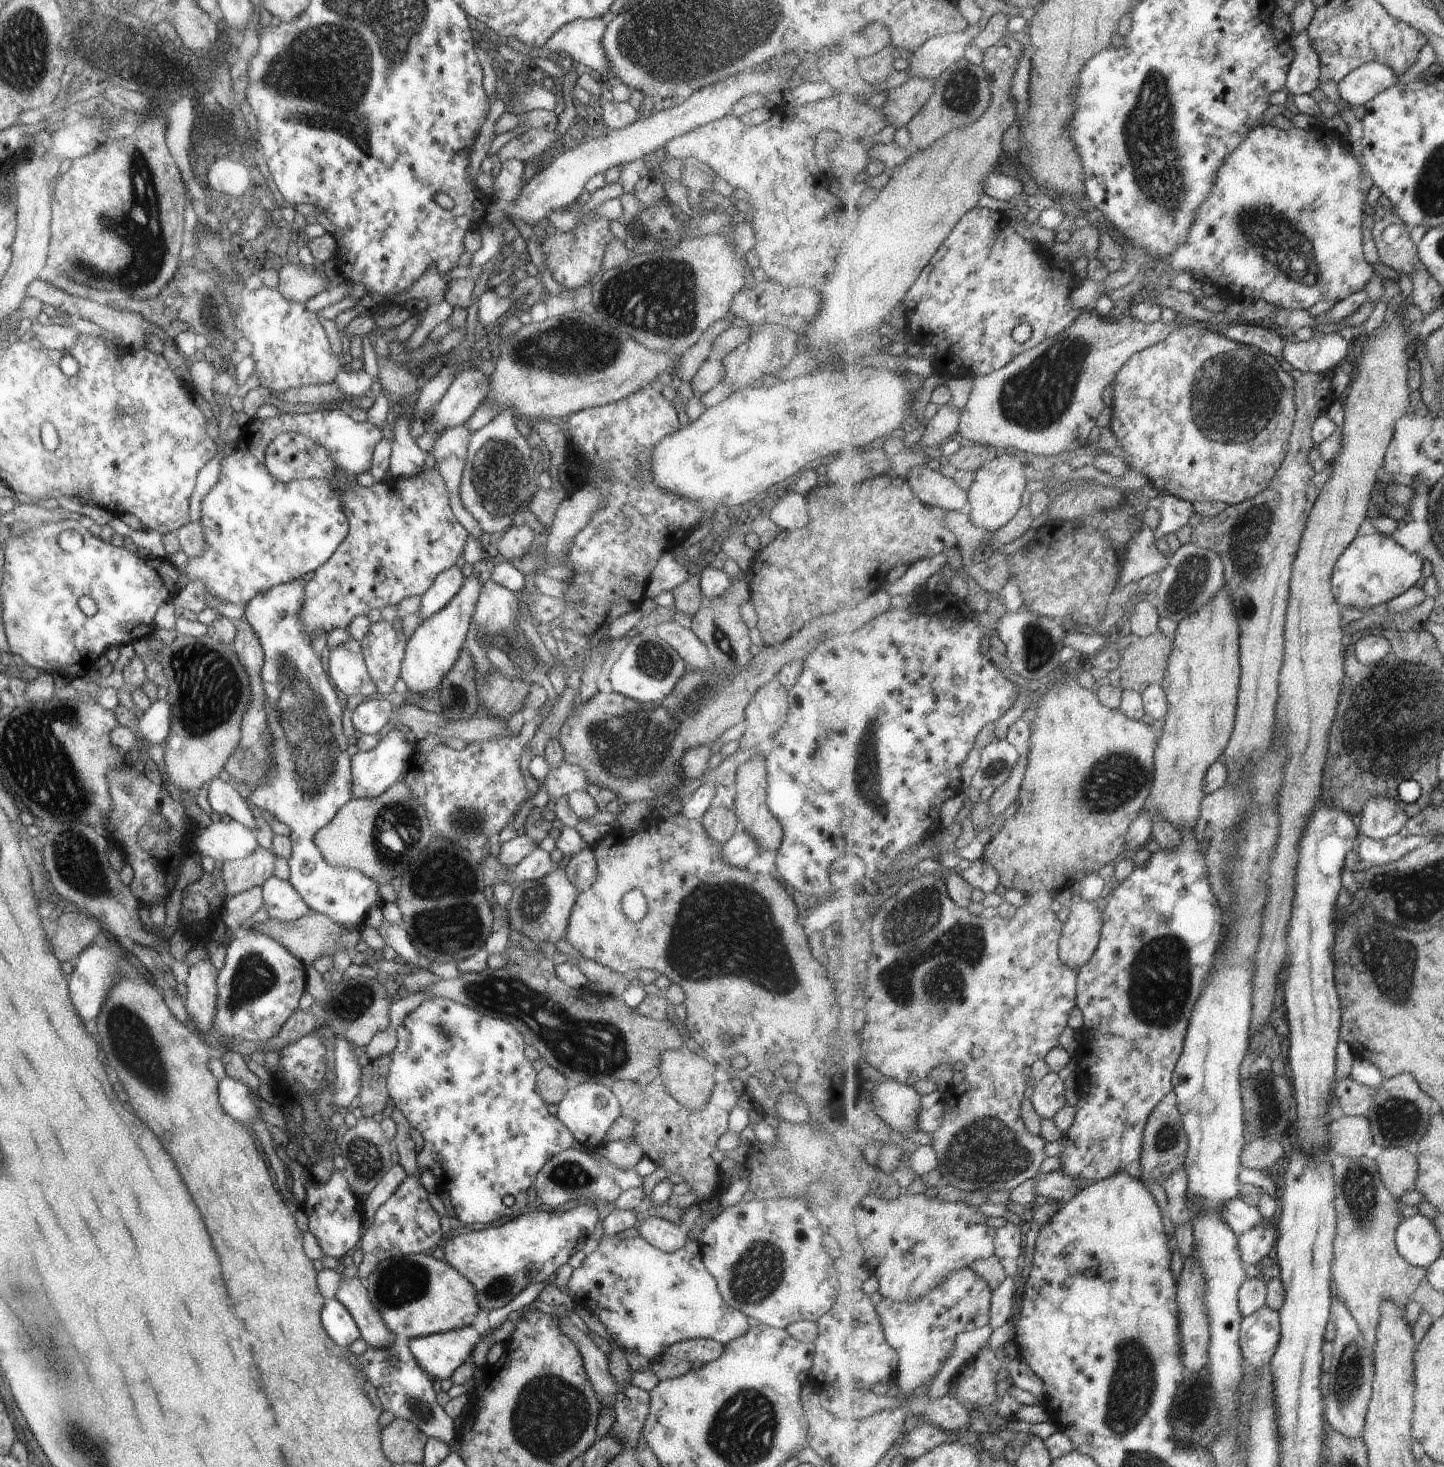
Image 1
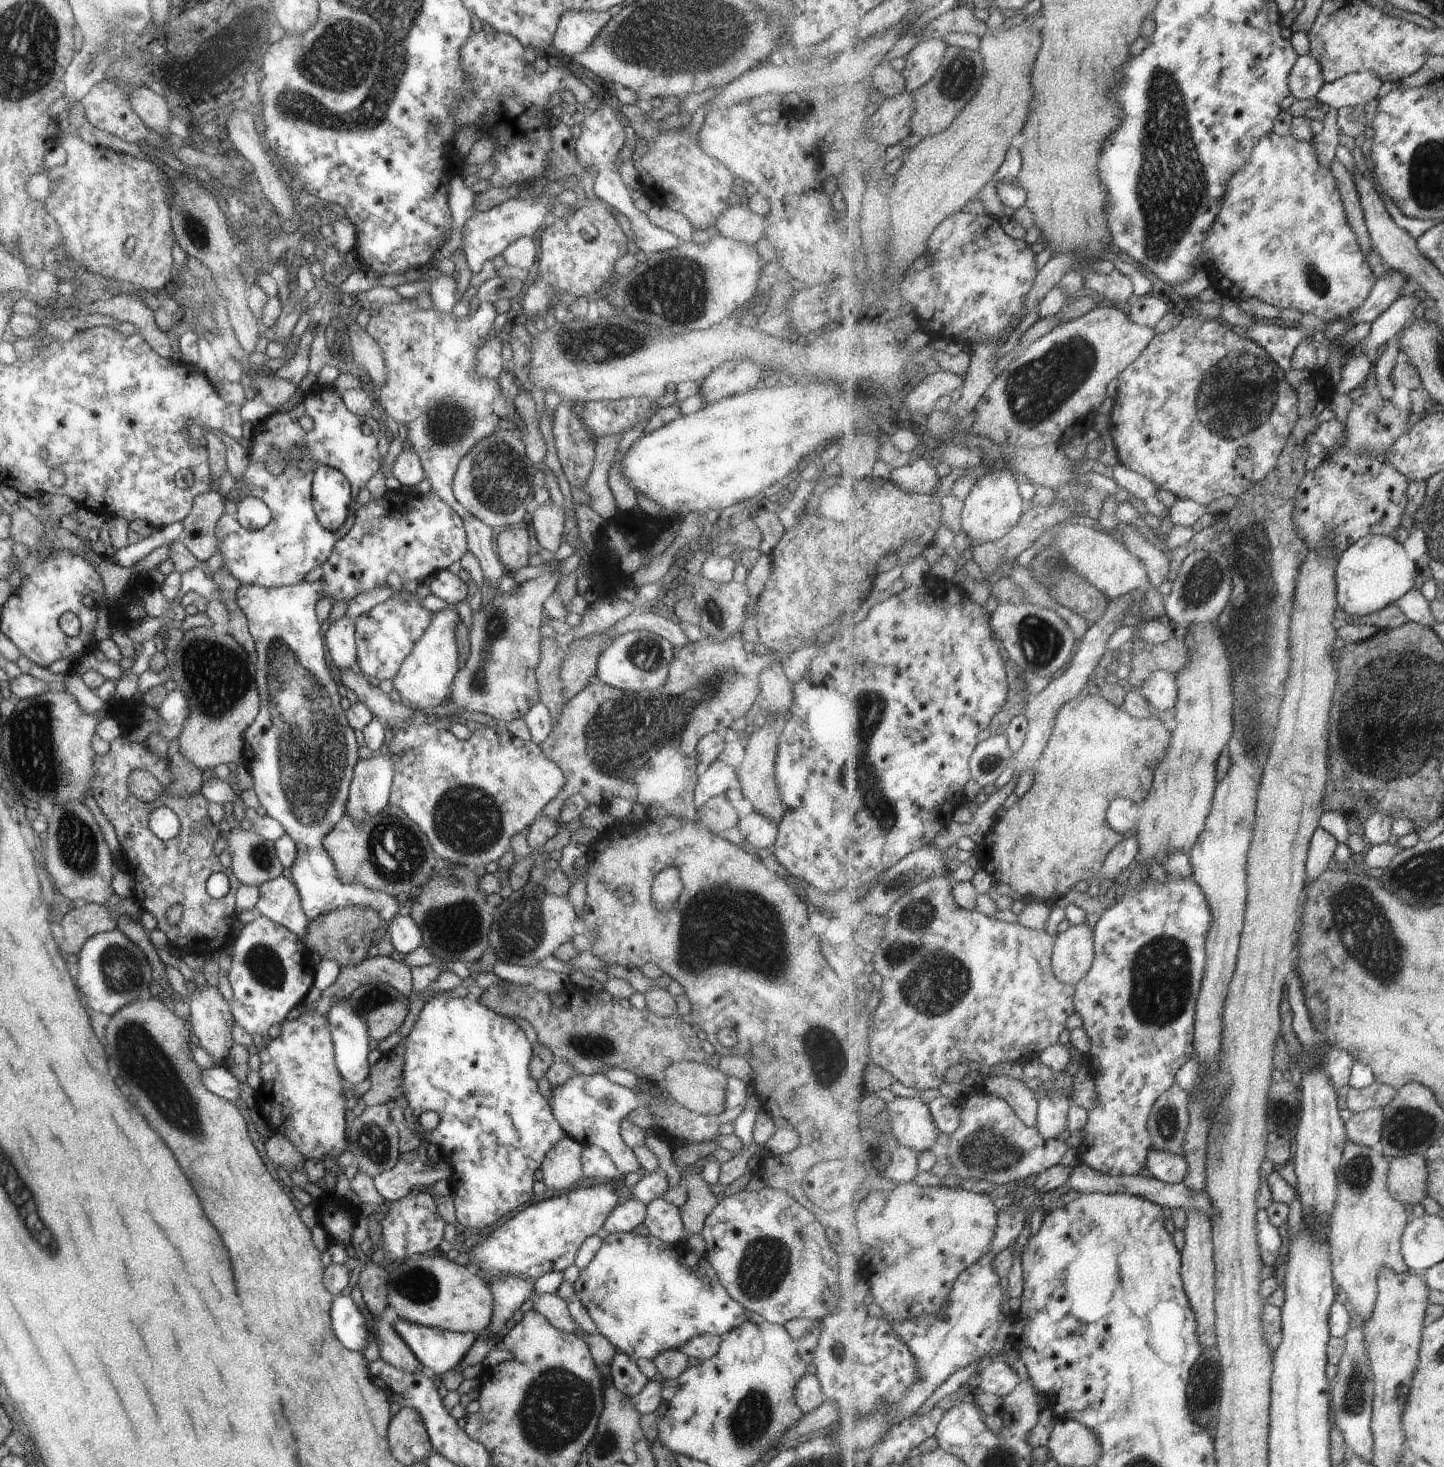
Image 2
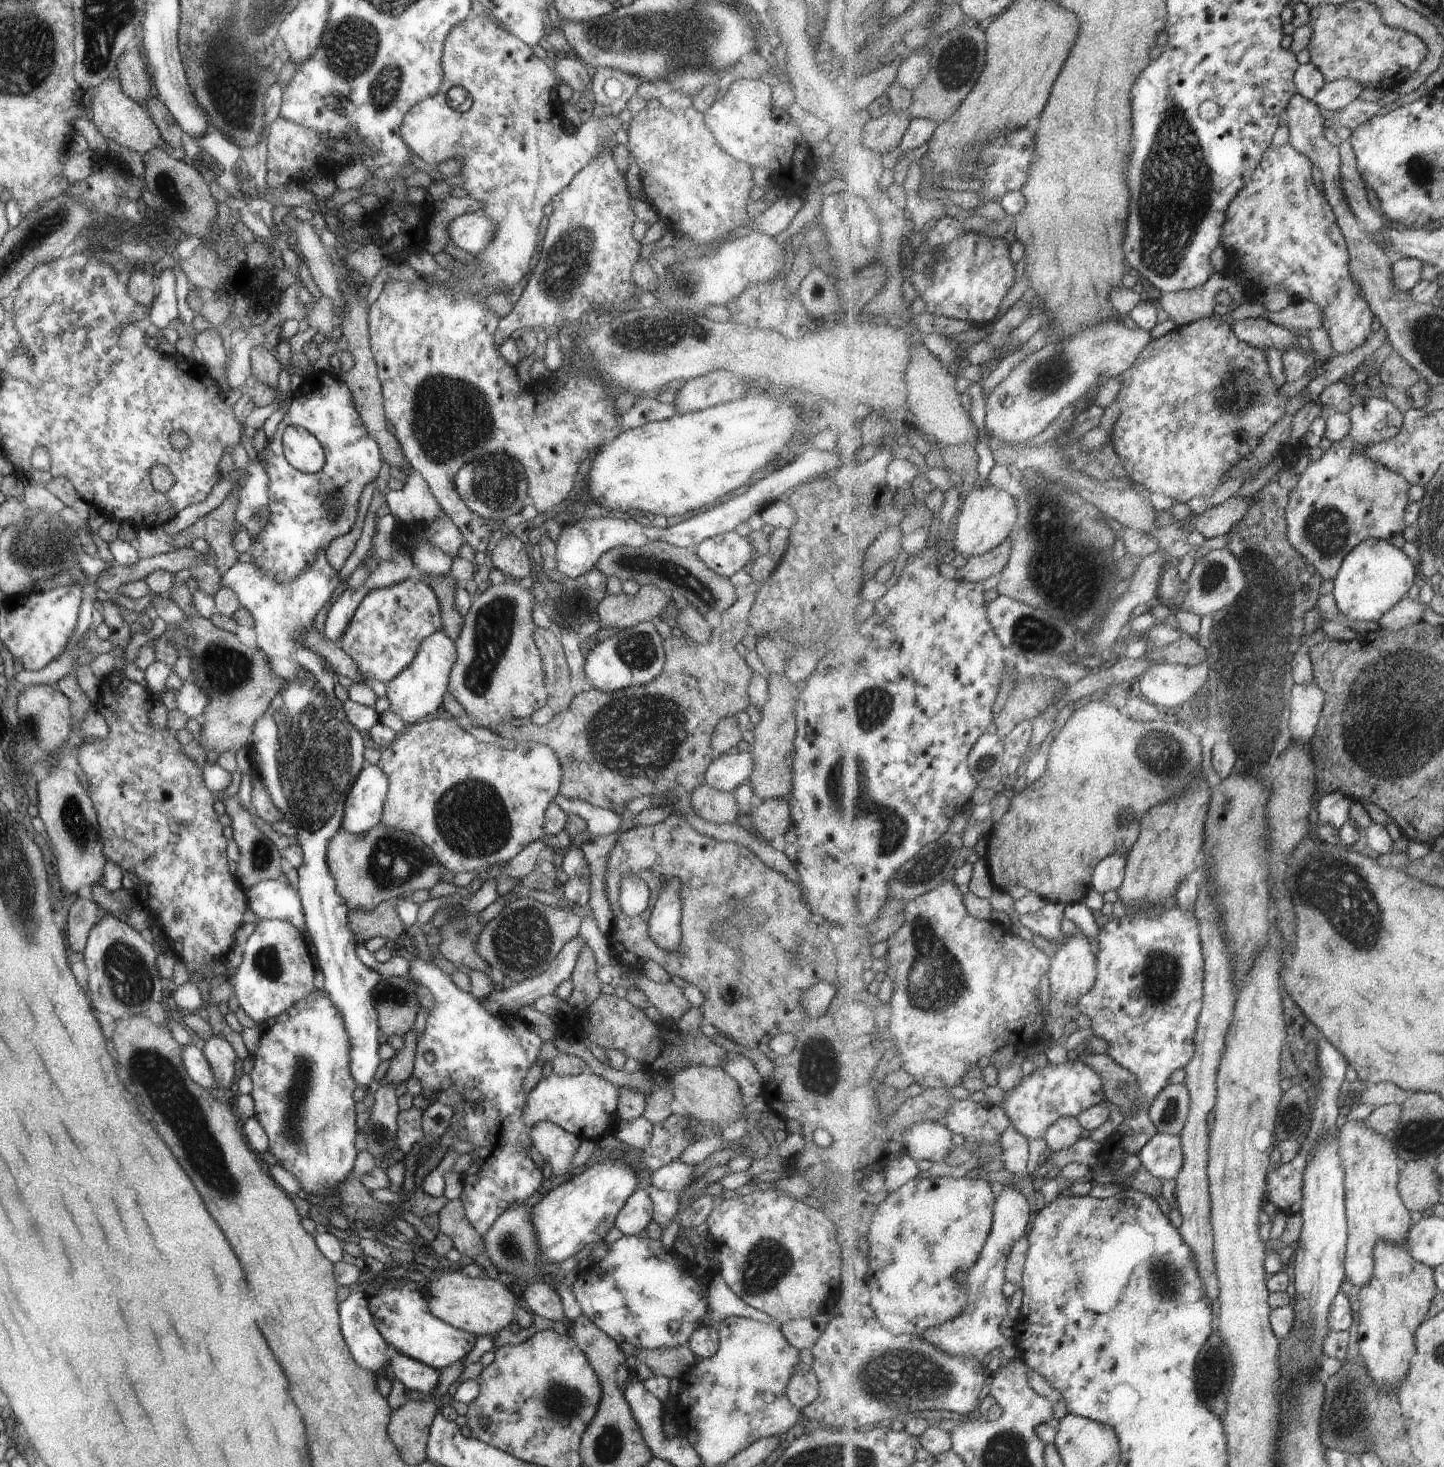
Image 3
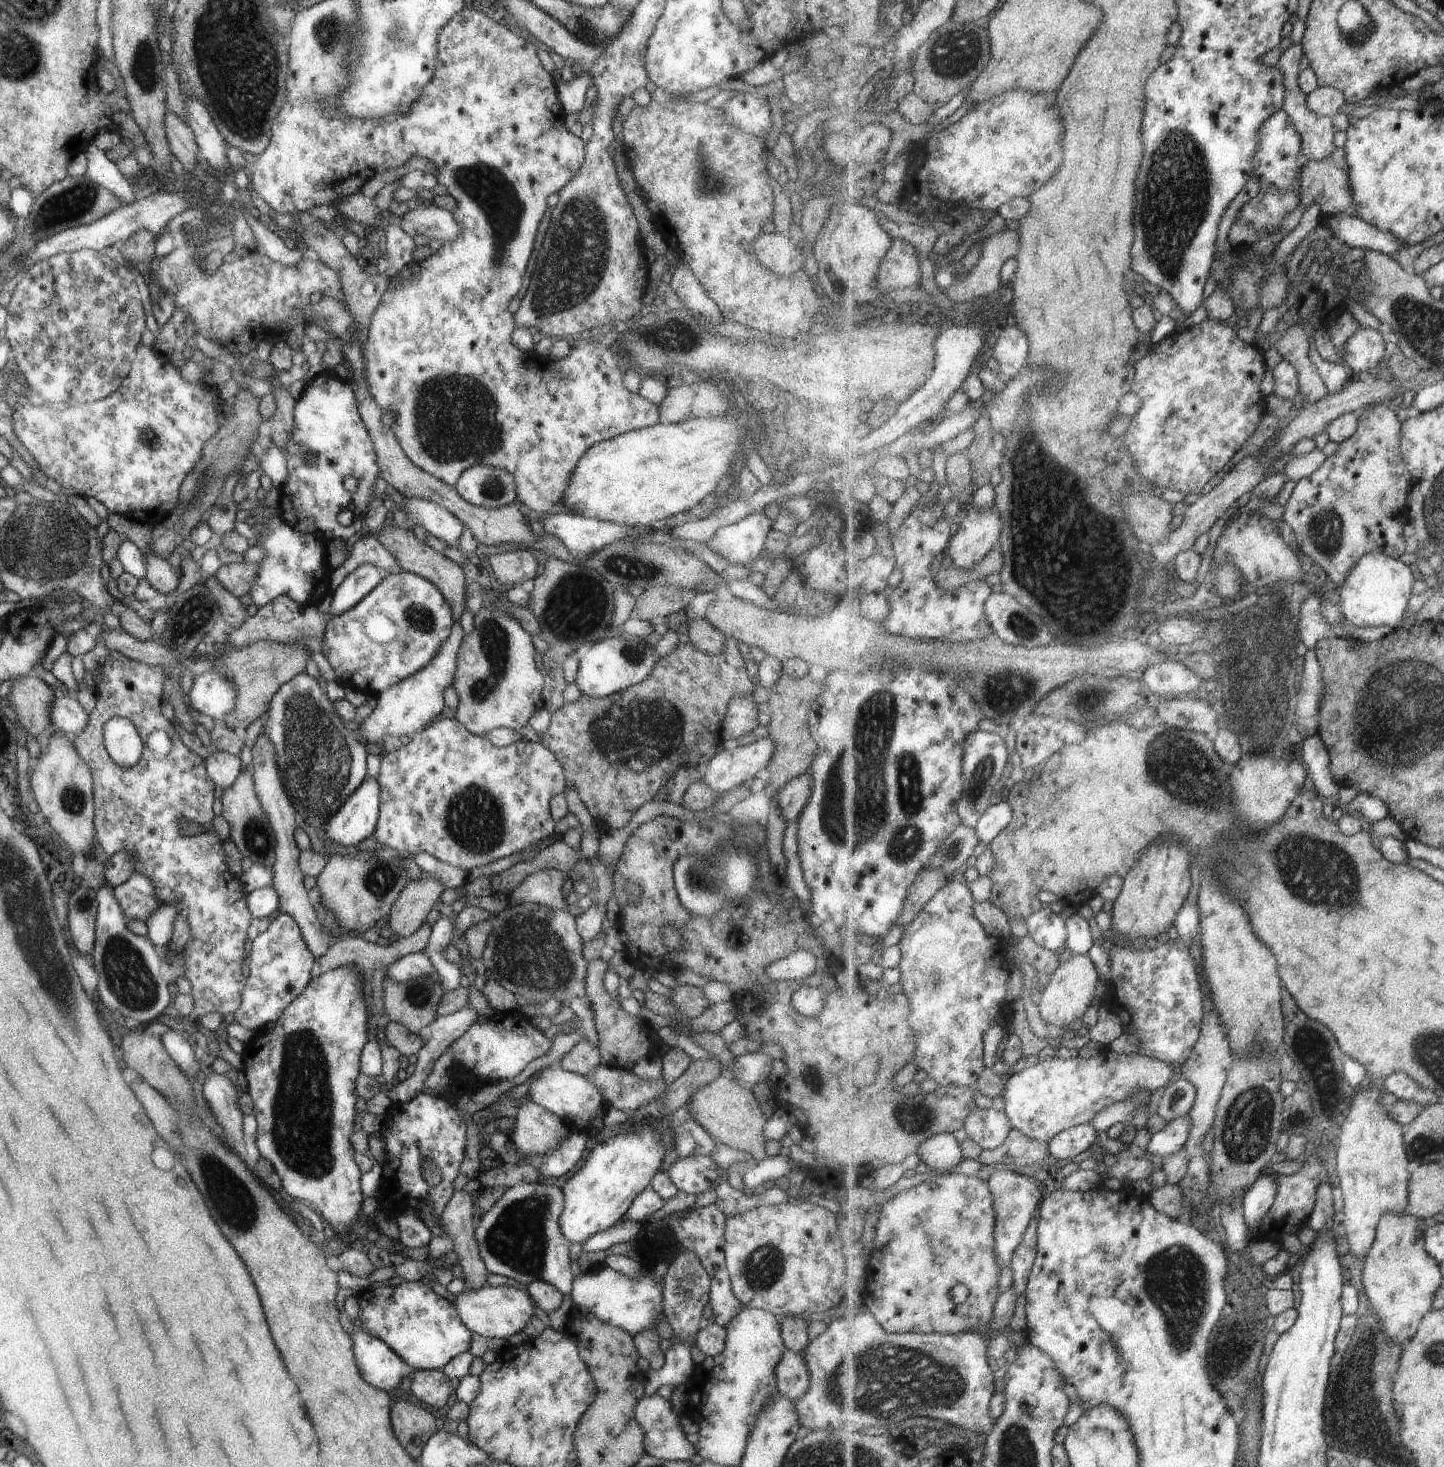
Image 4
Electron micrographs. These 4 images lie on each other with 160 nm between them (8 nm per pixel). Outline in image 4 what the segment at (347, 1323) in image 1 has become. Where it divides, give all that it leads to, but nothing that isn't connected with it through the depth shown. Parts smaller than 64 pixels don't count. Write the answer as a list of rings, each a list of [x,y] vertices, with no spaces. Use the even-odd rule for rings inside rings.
[[[346,1297],[342,1301],[342,1308],[354,1324],[352,1349],[363,1380],[384,1391],[405,1384],[408,1372],[406,1364],[382,1340],[368,1335],[358,1327],[356,1297]]]

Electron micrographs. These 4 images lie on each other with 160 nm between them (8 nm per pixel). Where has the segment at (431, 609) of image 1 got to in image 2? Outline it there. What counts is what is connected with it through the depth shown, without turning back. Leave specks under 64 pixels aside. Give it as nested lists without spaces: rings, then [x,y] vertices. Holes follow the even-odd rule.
[[[447,569],[435,572],[430,579],[430,593],[444,600],[447,604],[456,605],[468,599],[472,587],[461,581],[457,575],[452,574]]]

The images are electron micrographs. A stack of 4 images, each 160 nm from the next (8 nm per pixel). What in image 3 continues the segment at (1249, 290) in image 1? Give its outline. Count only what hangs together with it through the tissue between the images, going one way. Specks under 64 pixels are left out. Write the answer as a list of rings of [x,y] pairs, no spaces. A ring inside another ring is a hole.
[[[1289,143],[1284,144],[1276,150],[1268,149],[1264,155],[1262,163],[1258,166],[1258,170],[1254,172],[1251,182],[1247,184],[1242,191],[1238,192],[1238,195],[1234,198],[1234,202],[1231,203],[1230,207],[1227,209],[1226,224],[1222,232],[1222,245],[1230,250],[1242,270],[1239,280],[1235,278],[1242,288],[1247,287],[1245,286],[1246,283],[1249,285],[1245,280],[1252,281],[1250,283],[1254,284],[1251,284],[1250,286],[1253,286],[1254,288],[1256,287],[1260,292],[1265,292],[1268,288],[1274,286],[1282,286],[1292,294],[1294,301],[1301,300],[1316,302],[1323,311],[1323,327],[1325,327],[1329,333],[1333,348],[1339,355],[1346,355],[1347,353],[1352,353],[1368,342],[1370,336],[1373,334],[1371,332],[1371,324],[1373,324],[1374,313],[1371,310],[1370,304],[1366,301],[1360,286],[1354,281],[1350,267],[1350,252],[1346,236],[1342,233],[1342,228],[1338,225],[1334,209],[1331,204],[1328,203],[1320,179],[1317,179],[1314,176],[1314,169],[1315,166],[1313,161],[1310,158],[1307,158],[1304,154],[1301,154],[1298,150],[1295,150],[1293,145]]]

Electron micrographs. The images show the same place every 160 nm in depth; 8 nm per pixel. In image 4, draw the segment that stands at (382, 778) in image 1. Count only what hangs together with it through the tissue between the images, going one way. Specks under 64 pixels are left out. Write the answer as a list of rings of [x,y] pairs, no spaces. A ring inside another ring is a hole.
[[[365,776],[365,778],[355,786],[343,804],[324,822],[322,826],[322,840],[331,840],[337,844],[353,846],[364,838],[373,834],[378,817],[379,785],[375,778]]]

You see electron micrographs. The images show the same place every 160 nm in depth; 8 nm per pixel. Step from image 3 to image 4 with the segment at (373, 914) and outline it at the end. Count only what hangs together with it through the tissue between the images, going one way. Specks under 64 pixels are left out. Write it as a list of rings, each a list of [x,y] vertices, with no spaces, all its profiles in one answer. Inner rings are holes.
[[[421,870],[420,876],[415,880],[408,880],[407,884],[400,890],[389,914],[389,927],[395,937],[408,937],[412,935],[425,922],[427,912],[435,906],[439,894],[445,887],[437,878],[430,876]]]

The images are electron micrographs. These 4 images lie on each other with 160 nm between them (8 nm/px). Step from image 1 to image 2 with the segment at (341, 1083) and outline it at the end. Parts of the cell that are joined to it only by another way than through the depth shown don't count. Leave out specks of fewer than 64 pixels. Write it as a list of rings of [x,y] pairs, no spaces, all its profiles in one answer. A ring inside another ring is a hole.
[[[347,997],[337,999],[329,1007],[325,1015],[329,1023],[337,1070],[345,1080],[345,1085],[347,1087],[353,1086],[361,1082],[369,1074],[370,1066],[367,1063],[367,1053],[370,1051],[367,1043],[368,1028],[363,1018],[358,1016],[355,1009],[352,1009]]]

